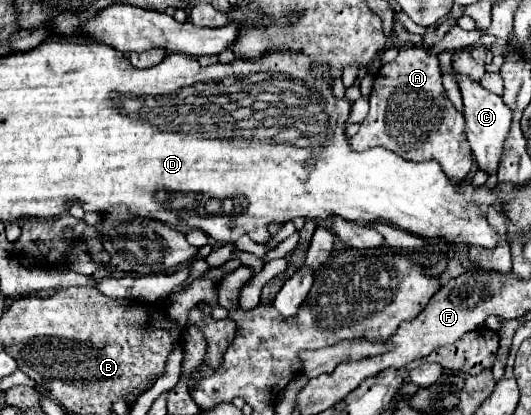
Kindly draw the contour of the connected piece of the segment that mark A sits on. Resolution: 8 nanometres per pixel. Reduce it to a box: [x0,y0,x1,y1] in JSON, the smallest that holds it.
[349,45,473,183]

